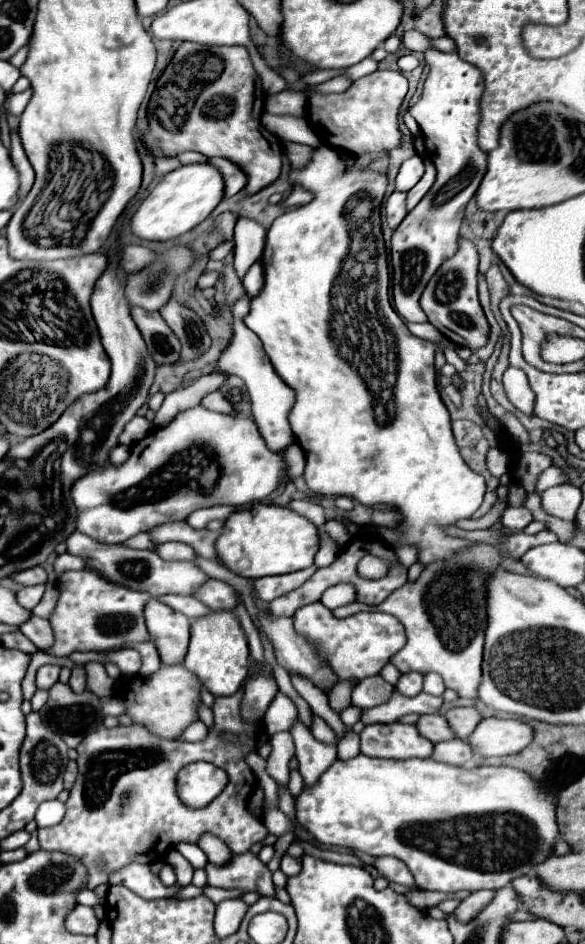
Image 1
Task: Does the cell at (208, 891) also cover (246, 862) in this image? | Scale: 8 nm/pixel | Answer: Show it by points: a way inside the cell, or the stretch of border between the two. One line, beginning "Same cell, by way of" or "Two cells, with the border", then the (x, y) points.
Two cells, with the border (208, 884), (212, 885), (213, 887), (226, 890), (241, 889), (241, 891), (245, 891), (245, 893)

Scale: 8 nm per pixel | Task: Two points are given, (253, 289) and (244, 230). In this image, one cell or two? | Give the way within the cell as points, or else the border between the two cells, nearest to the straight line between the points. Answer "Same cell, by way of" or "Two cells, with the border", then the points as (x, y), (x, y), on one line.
Two cells, with the border (241, 281), (244, 279), (244, 276), (247, 274), (247, 271), (249, 271), (249, 269), (252, 267), (252, 264), (259, 261)

